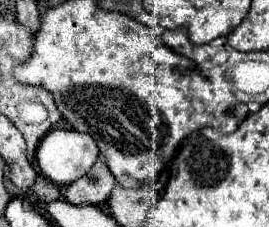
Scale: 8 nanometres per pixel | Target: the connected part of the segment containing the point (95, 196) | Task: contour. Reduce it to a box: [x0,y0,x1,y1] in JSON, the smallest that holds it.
[65,154,115,204]

